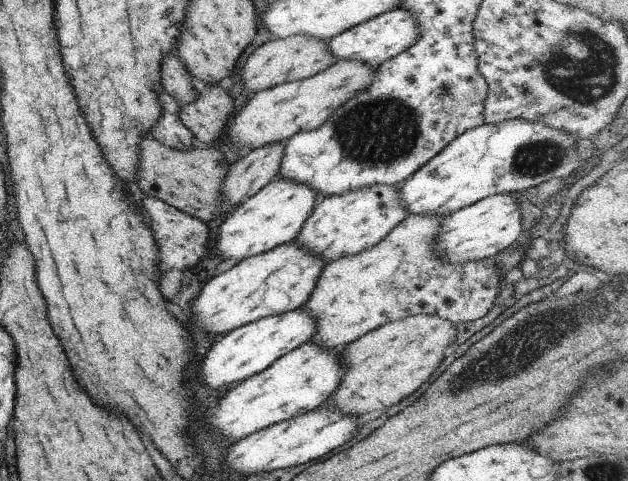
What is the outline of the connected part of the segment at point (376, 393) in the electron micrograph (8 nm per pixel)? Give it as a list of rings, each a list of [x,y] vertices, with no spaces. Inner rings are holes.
[[[417,314],[407,316],[402,320],[390,321],[371,330],[368,334],[348,343],[340,349],[339,359],[345,368],[345,375],[332,397],[320,407],[340,409],[345,413],[358,416],[370,414],[374,410],[388,410],[390,406],[398,404],[403,398],[414,394],[424,382],[434,374],[434,371],[444,360],[444,350],[456,340],[457,326],[452,321],[438,315]]]

